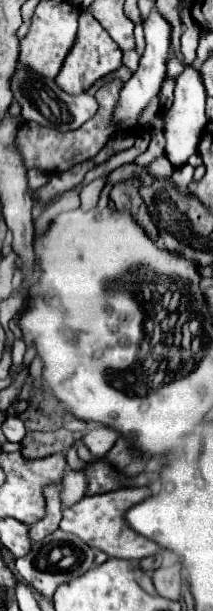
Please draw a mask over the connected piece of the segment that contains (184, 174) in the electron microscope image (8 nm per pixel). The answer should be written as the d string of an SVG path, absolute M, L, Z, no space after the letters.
M185 164L185 166L177 168L177 170L173 172L171 180L173 180L173 184L175 184L177 188L181 188L181 190L187 188L189 182L193 180L193 166L191 166L191 164Z

